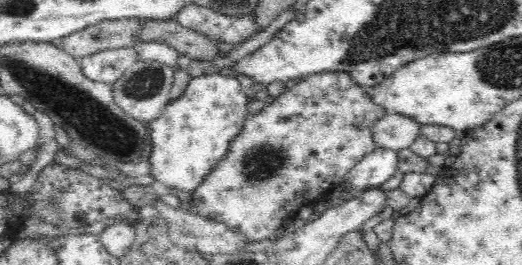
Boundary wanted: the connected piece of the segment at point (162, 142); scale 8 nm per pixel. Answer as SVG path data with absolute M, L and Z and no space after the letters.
M206 74L191 78L186 90L176 102L165 106L162 115L150 123L150 142L152 149L149 158L148 174L170 192L196 192L209 178L210 174L218 168L230 152L230 144L242 135L247 121L251 116L248 112L250 92L243 91L240 82L233 76Z

